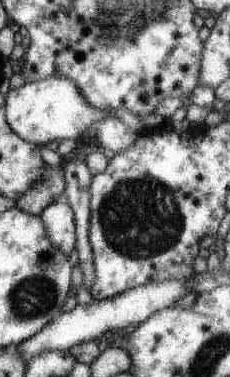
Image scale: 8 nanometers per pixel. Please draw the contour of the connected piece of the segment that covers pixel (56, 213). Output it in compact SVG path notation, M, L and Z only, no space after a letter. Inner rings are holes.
M61 201L50 204L40 217L47 227L51 242L69 256L77 246L75 211L71 205Z

